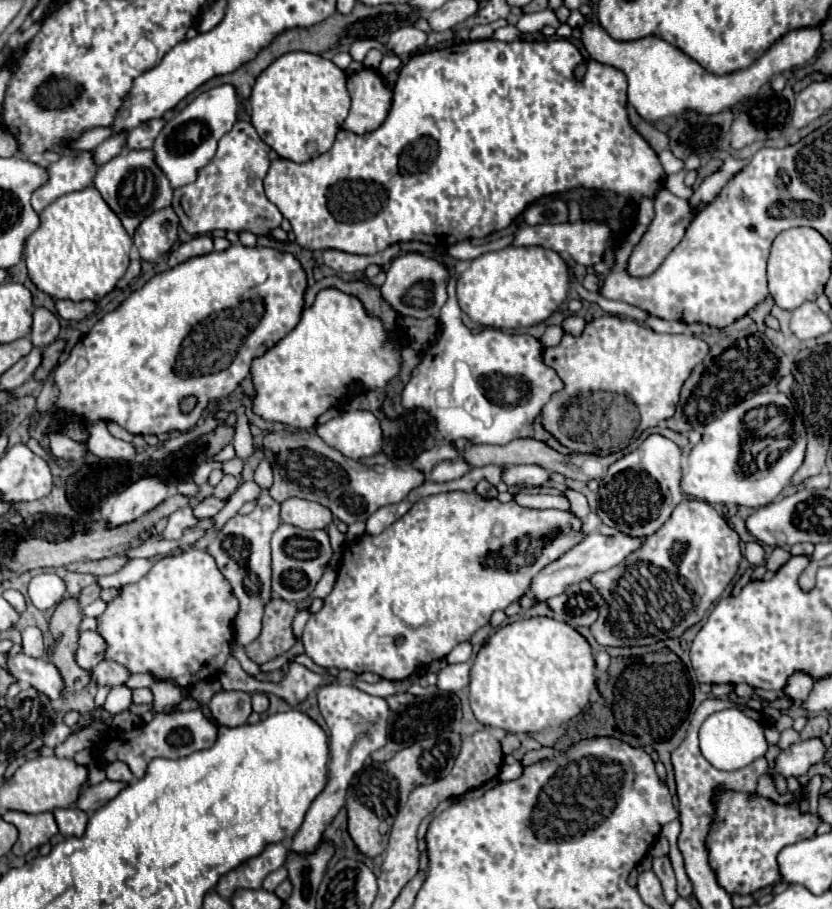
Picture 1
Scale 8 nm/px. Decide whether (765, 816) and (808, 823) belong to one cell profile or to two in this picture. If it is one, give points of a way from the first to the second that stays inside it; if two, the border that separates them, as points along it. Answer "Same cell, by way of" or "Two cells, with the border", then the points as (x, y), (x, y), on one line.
Same cell, by way of (780, 813), (783, 824)

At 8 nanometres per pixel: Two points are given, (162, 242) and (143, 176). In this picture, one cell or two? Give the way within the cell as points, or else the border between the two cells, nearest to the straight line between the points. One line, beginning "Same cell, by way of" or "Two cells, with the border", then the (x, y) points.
Two cells, with the border (132, 237), (140, 223), (145, 218), (148, 218), (148, 215), (151, 215), (154, 211), (164, 209), (164, 207), (171, 206)

